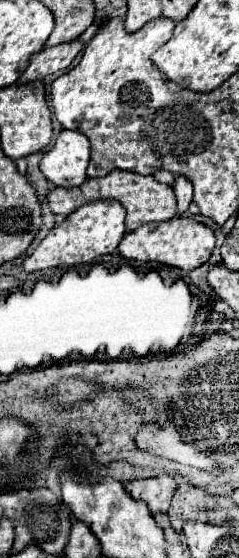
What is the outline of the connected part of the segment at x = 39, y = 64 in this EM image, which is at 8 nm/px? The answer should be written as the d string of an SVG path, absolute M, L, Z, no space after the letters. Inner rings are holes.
M73 40L67 44L59 44L53 48L43 48L41 52L31 56L31 64L27 66L27 70L19 76L19 82L35 82L35 80L43 80L45 76L57 74L57 72L65 72L71 62L75 60L75 56L83 50L83 42Z

